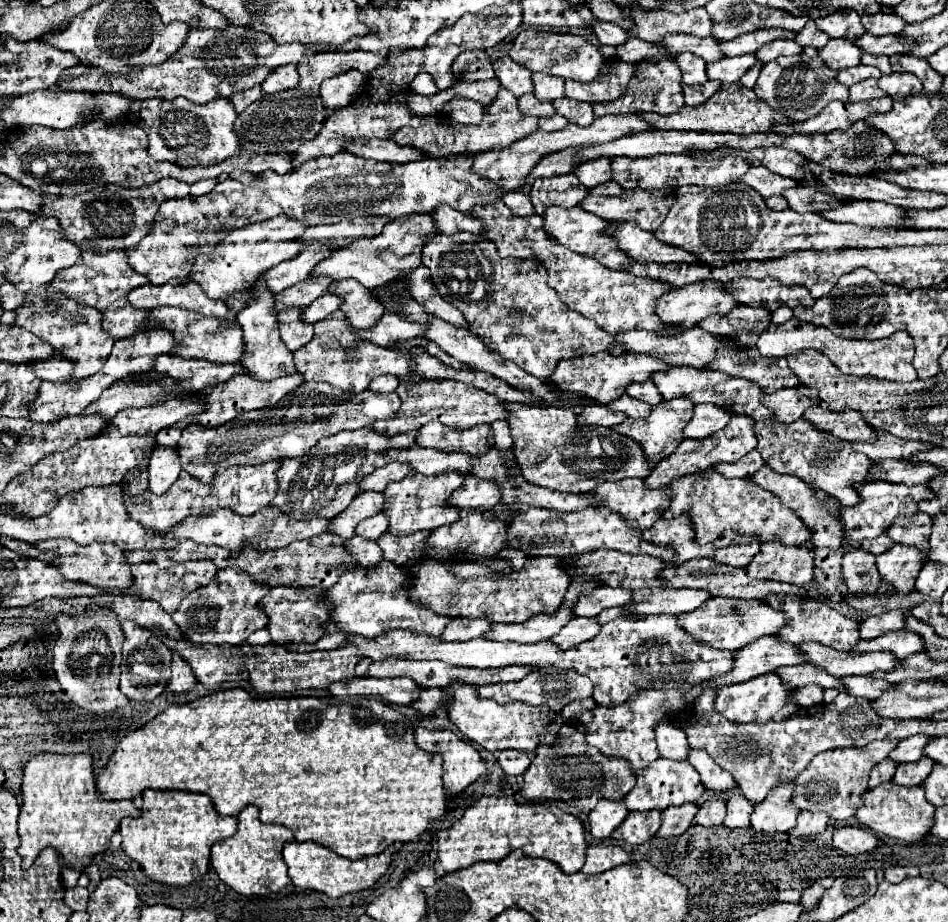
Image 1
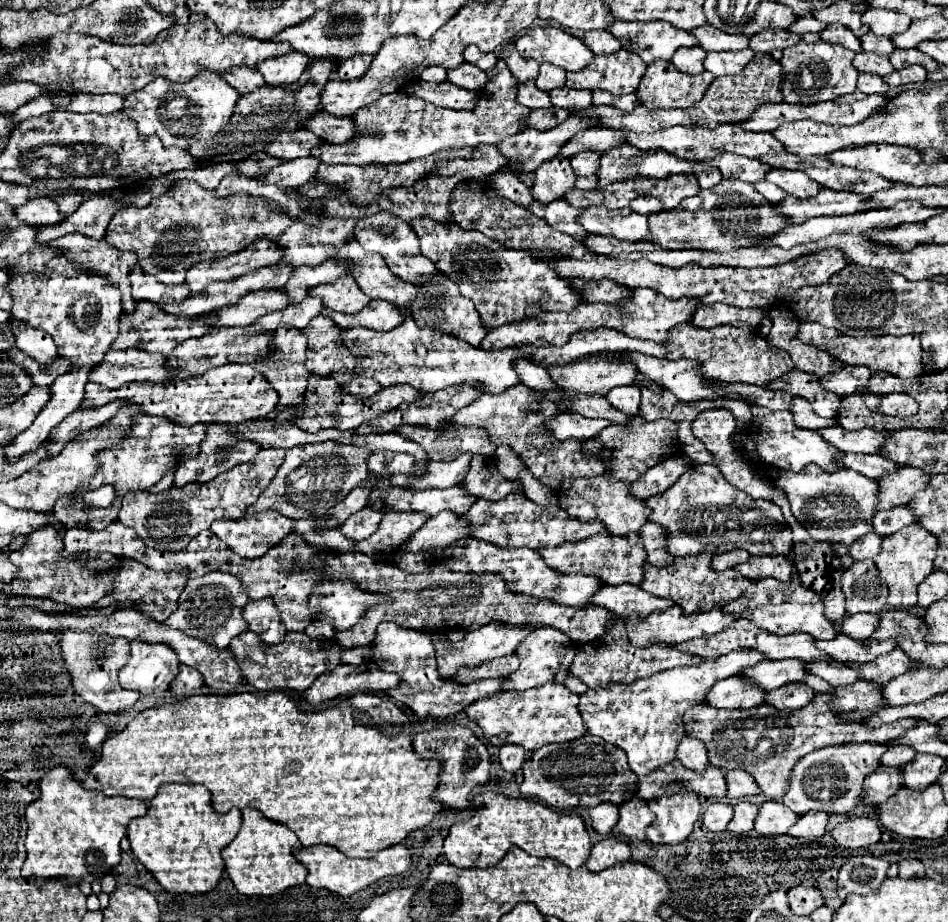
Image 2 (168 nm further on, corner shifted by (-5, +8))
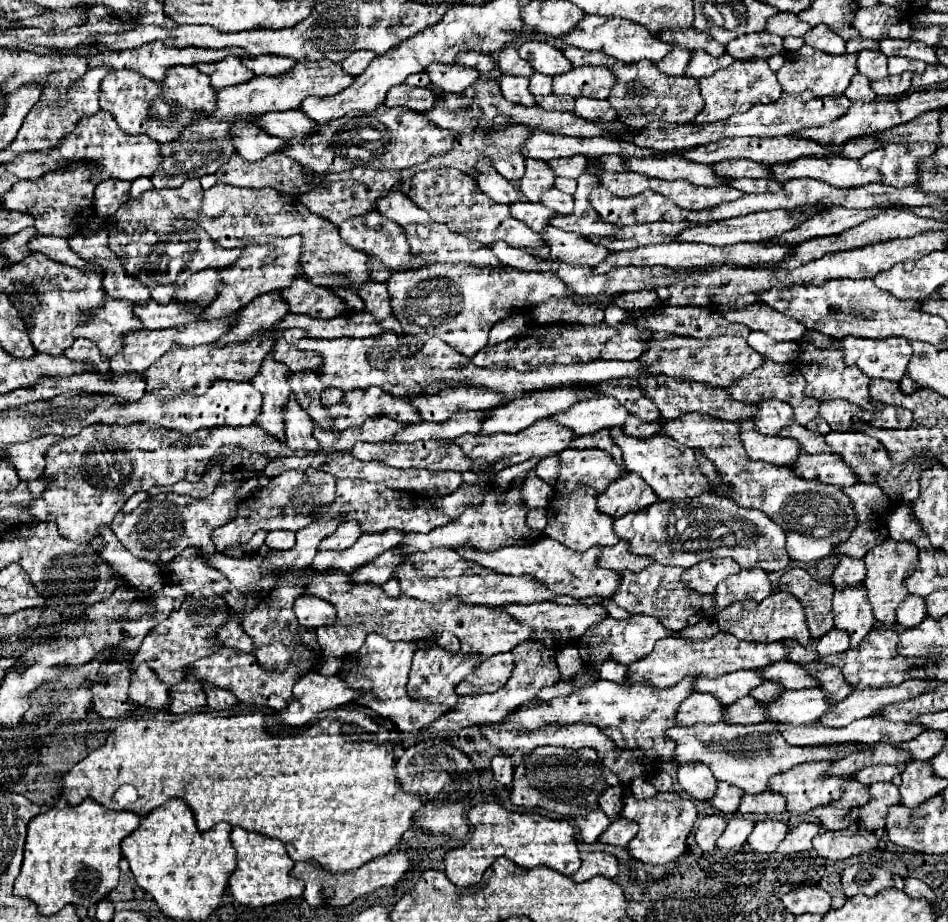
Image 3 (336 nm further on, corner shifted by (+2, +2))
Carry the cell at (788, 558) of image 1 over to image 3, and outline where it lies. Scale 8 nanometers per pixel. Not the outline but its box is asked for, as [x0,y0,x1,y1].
[717,569,773,609]

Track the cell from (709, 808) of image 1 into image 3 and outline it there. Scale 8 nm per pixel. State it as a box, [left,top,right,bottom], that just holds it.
[695,813,727,851]

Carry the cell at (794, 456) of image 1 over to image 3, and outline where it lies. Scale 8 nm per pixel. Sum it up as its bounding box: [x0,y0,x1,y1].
[741,421,801,465]

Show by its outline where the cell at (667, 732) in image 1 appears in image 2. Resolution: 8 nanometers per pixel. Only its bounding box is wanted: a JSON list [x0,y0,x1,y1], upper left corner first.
[678,737,708,773]

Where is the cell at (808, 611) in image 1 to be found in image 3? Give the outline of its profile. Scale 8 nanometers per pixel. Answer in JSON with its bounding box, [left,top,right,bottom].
[715,593,813,645]

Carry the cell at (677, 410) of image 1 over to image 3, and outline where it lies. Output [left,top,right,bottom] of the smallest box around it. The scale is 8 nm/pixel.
[559,449,627,493]

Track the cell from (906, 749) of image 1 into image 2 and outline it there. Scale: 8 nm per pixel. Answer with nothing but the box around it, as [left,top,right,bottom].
[880,745,916,767]

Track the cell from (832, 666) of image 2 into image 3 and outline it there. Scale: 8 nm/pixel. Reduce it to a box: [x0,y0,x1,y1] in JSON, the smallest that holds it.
[765,661,819,689]

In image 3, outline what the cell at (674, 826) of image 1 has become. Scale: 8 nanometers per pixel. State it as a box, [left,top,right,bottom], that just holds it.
[621,793,697,865]

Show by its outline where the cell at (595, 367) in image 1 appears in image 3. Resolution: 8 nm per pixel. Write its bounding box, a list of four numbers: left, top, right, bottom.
[481,383,597,435]

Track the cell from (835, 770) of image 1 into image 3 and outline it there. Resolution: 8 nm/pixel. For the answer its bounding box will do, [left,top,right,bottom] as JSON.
[769,761,855,815]

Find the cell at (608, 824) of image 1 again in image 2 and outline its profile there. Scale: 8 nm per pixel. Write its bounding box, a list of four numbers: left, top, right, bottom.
[590,803,618,835]

